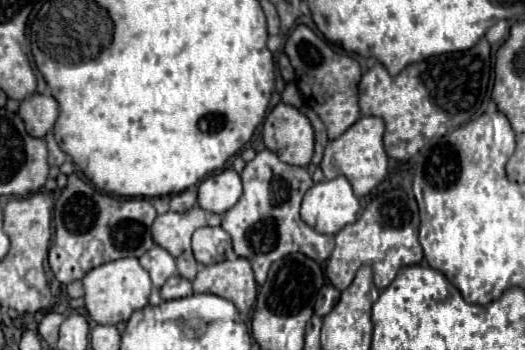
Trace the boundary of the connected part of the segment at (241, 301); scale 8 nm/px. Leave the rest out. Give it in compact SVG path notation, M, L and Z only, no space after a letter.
M235 258L235 260L211 264L211 266L201 266L199 276L193 280L193 292L209 292L209 294L223 296L223 298L231 300L241 314L247 314L253 308L255 296L257 296L257 286L255 286L255 278L253 278L249 260Z

